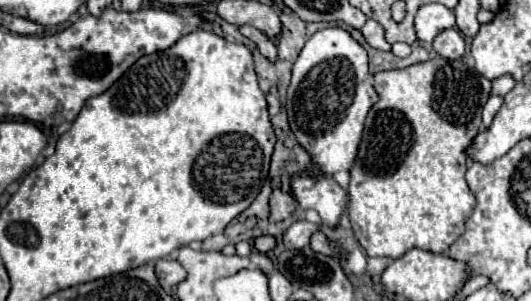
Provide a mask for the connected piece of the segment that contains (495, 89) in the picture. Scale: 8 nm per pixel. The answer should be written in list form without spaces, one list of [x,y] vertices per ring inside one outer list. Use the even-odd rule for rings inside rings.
[[[503,75],[503,77],[499,77],[497,81],[492,82],[491,94],[497,94],[504,97],[505,93],[509,93],[513,87],[515,87],[513,77],[511,77],[511,75]]]

